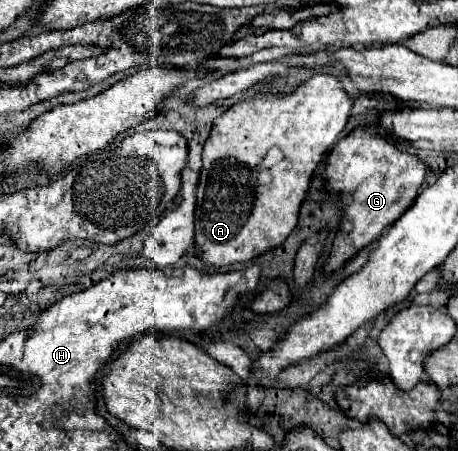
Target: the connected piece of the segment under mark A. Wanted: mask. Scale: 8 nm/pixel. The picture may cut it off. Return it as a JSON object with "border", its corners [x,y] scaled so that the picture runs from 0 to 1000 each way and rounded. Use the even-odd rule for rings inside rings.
{"border":[[[694,160],[677,177],[655,182],[642,204],[624,213],[563,204],[555,217],[502,235],[480,262],[467,266],[463,297],[445,319],[445,368],[437,381],[428,448],[424,532],[445,581],[467,594],[502,590],[511,581],[541,581],[563,563],[611,545],[633,523],[633,514],[646,506],[655,457],[677,421],[681,386],[729,328],[738,297],[760,271],[769,231],[773,226],[747,195],[734,164]],[[594,324],[611,324],[620,333],[620,350],[611,364],[585,373],[581,390],[572,390],[572,350]]]}

